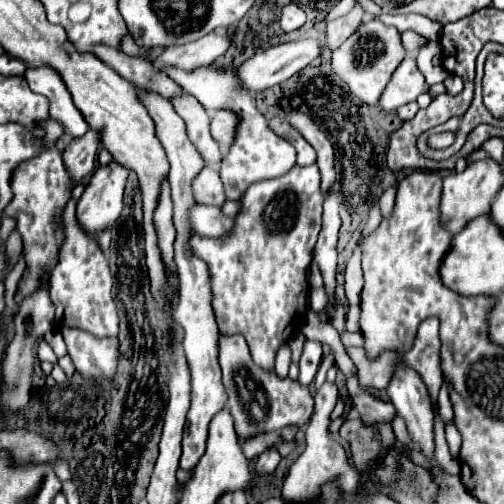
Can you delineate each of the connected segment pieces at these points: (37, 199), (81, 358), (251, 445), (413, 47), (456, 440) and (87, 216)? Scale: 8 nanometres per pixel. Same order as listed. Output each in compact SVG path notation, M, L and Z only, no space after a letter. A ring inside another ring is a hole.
M52 147L52 149L44 149L42 153L38 153L36 157L28 161L22 161L12 171L10 187L12 187L14 197L4 209L4 213L18 221L16 229L20 231L22 241L24 241L26 269L18 283L18 293L16 293L16 301L22 301L22 297L38 289L42 269L54 267L58 263L58 249L60 249L60 243L64 241L62 211L66 207L66 201L70 199L70 191L74 183L70 181L66 173L66 167L62 163L62 153L56 147Z
M64 327L62 335L68 345L68 355L84 379L114 379L118 371L118 337L98 341L96 337L72 327Z
M258 433L258 435L250 435L246 439L240 439L240 445L242 445L242 451L248 459L260 455L262 451L266 451L266 447L270 445L276 445L280 439L278 433Z
M404 31L404 33L402 33L402 43L404 43L404 49L406 49L408 53L418 53L418 49L424 47L428 41L426 41L422 35L414 33L414 31Z
M454 423L446 425L446 439L448 439L448 445L450 445L452 457L458 457L458 451L460 451L460 433L454 427Z
M118 163L94 171L76 205L78 225L88 235L98 235L100 231L112 227L120 217L126 177L128 169Z

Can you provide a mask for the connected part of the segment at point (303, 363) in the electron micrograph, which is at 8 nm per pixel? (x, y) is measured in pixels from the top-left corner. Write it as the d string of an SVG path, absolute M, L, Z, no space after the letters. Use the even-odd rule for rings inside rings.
M306 341L304 353L300 357L300 375L298 375L300 385L308 387L314 381L320 361L322 361L322 345L318 341Z

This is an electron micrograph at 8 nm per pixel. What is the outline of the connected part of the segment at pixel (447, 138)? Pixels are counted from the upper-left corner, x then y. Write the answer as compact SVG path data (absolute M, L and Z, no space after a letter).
M448 131L448 133L434 133L428 137L428 147L432 149L446 149L454 143L454 137L456 133L454 131Z

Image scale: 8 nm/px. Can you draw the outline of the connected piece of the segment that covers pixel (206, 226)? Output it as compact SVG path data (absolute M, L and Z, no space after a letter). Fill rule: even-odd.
M196 203L188 209L190 229L202 237L220 237L234 223L230 217L224 217L220 207L208 207Z

